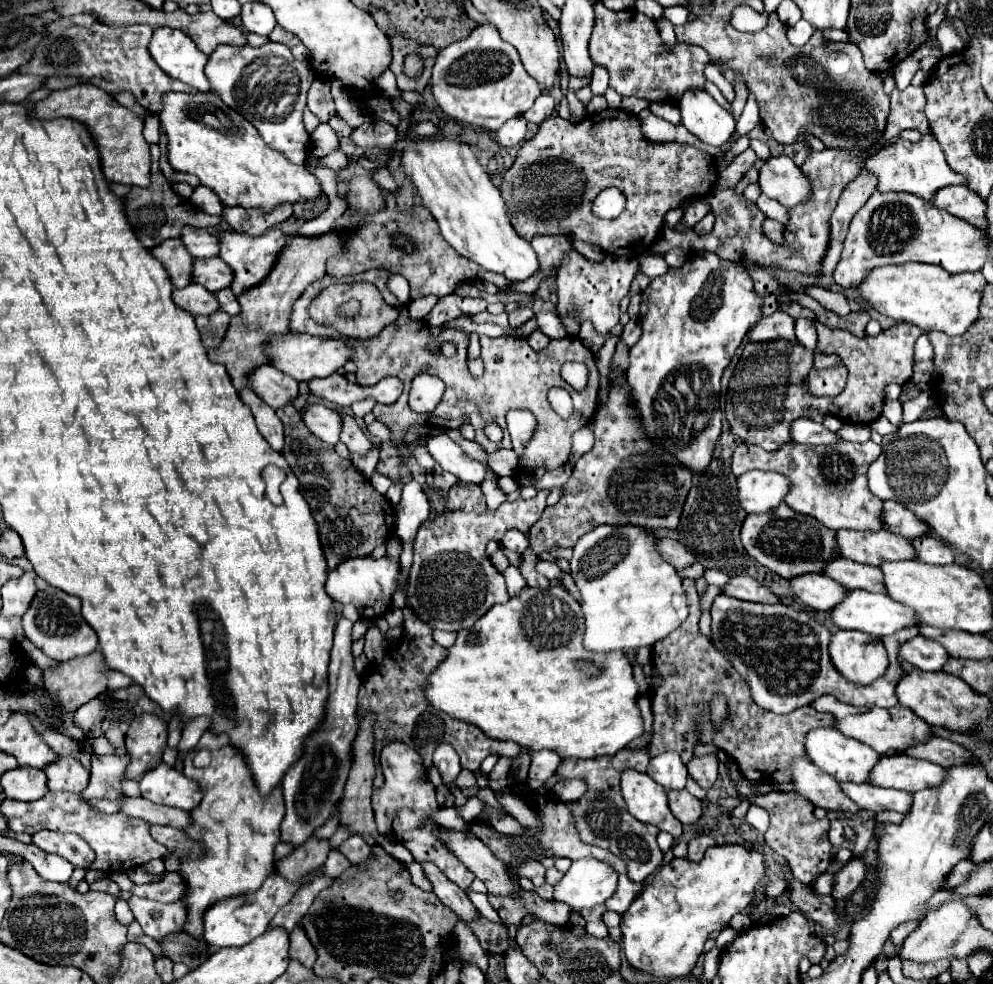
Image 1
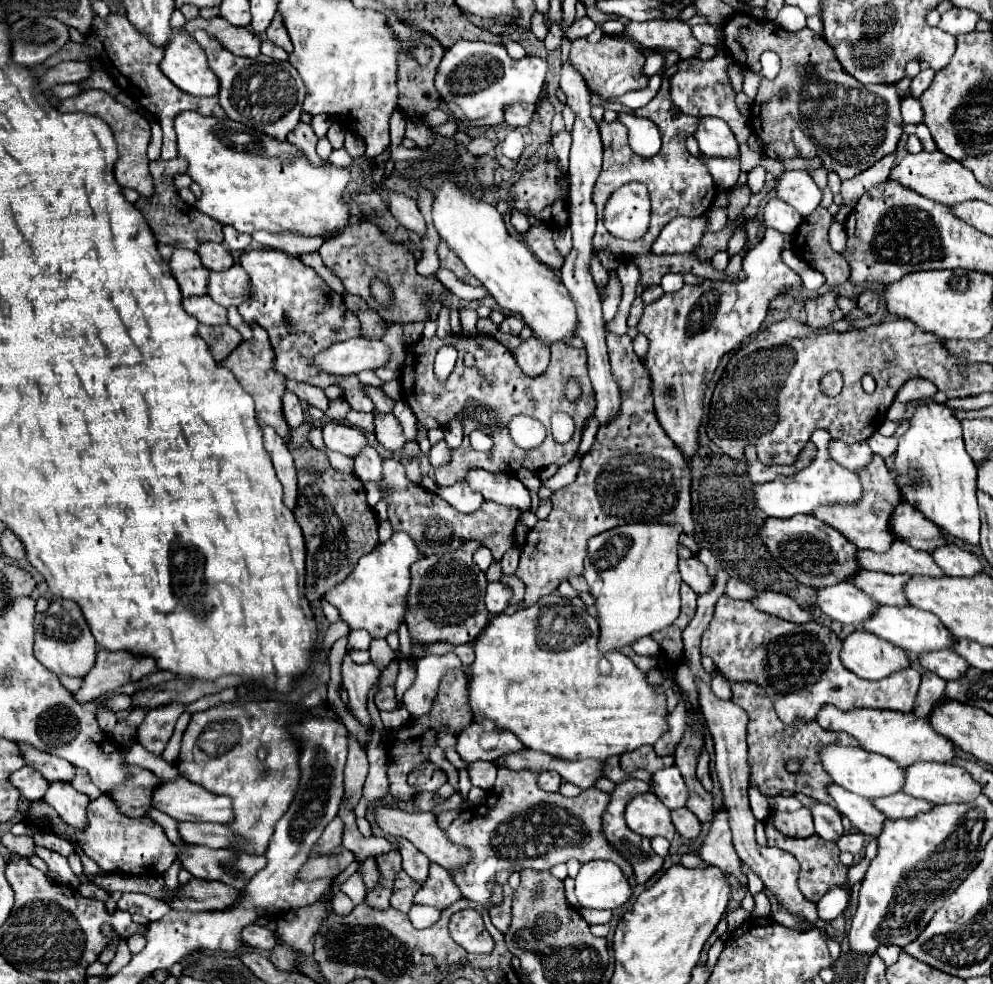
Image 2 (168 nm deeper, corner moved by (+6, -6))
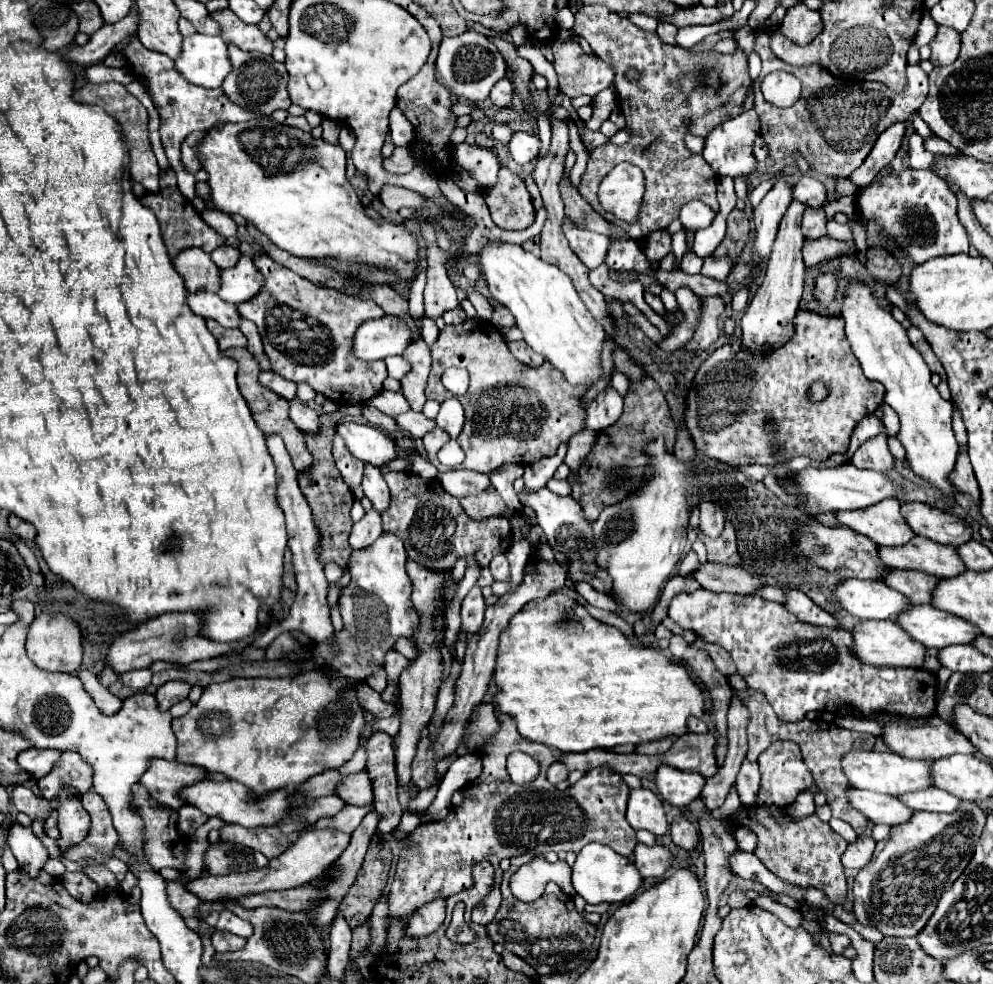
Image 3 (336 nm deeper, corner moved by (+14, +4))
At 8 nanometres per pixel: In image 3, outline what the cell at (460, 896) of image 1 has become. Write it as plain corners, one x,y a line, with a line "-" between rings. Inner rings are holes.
374,732
366,744
368,764
366,770
374,784
374,810
380,814
378,831
391,833
400,824
402,808
396,798
396,770
394,750
386,732

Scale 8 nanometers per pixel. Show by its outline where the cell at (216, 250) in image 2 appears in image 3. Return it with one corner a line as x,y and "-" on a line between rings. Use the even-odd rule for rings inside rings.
220,246
218,250
214,250
214,252
210,252
210,256
212,256
212,260
216,262
216,266
218,268
232,268
236,262
238,262
238,256
240,256
240,252
236,250
236,248
232,248
232,246

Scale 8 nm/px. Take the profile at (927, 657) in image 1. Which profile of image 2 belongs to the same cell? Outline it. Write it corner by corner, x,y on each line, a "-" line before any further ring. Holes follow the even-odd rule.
932,652
930,656
920,656
922,668
938,674
944,680
958,680
970,668
970,664
956,652

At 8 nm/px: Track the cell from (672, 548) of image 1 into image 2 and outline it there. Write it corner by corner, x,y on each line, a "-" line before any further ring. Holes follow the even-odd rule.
698,558
680,560
680,574
682,582
686,582
696,594
706,594
714,586
714,578
708,574
706,566

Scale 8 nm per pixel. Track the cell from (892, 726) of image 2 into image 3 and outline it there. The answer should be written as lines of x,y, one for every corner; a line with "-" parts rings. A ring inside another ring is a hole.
878,714
874,718
882,726
882,742
888,746
888,750
902,754
906,758
920,758
920,760
932,760
932,758
946,758
952,754
974,754
976,748
968,738
964,738
958,730
954,730
946,720
938,718
938,714
932,714
926,722
916,722
910,726
910,722
902,722
902,718
886,718
886,714

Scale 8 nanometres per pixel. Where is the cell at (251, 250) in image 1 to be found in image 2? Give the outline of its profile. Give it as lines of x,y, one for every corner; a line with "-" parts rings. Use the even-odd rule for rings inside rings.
278,250
244,252
240,256
240,264
252,278
252,294
242,306
238,306
238,312
248,324
258,324
268,332
276,356
274,370
286,378
294,378
322,390
328,386
340,386
342,398
350,404
350,408
372,412
374,402
366,394
358,376
334,376
312,362
318,352
334,342
360,336
360,320
346,308
342,296
338,294
336,300
334,290
330,290
330,286
312,268

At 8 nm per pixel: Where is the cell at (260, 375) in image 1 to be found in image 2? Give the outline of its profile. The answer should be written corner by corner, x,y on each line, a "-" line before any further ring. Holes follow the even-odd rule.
286,392
286,394
284,394
284,416
286,416
286,422
288,422
292,428
298,428
298,426
304,422
302,404
300,404
298,396
294,396
292,392

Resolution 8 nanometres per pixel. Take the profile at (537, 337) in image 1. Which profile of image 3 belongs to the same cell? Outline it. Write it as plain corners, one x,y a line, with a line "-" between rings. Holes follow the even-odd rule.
520,340
520,342
508,342
508,348
514,354
514,358
520,360
522,364
526,364
526,366
540,366
545,360
542,358
542,354
536,354
524,340

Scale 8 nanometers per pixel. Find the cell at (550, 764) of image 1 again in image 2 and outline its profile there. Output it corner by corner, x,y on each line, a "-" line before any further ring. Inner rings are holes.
540,772
538,776
538,786
546,792
558,792
560,784
562,784
562,778
556,772

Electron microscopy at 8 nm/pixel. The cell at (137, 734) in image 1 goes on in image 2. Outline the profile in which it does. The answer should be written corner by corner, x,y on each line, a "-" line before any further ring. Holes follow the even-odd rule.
172,702
160,708
154,708
146,714
144,722
138,726
138,742
152,754
160,756
174,732
178,716
186,710
184,704

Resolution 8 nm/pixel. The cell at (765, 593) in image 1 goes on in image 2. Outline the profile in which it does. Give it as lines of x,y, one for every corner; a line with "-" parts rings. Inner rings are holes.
760,592
756,600
752,600
752,604
768,614
774,614
782,620
794,622
794,624
806,624
814,620
814,614
806,608
802,608
800,604
796,604
788,594
780,594
780,592

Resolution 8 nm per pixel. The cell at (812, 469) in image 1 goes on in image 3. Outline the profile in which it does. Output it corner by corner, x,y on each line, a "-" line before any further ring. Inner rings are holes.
886,498
862,510
838,510
836,520
868,536
878,546
902,546
914,538
914,532
900,516
896,498

